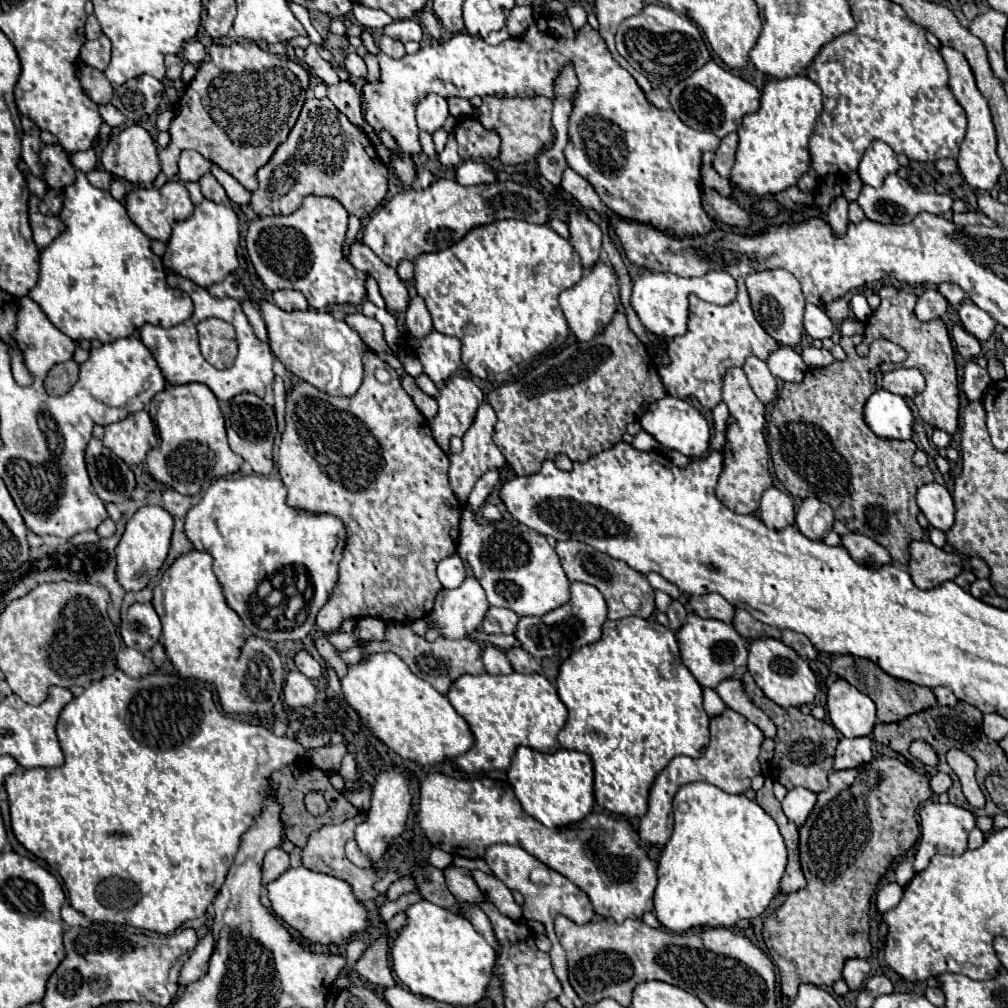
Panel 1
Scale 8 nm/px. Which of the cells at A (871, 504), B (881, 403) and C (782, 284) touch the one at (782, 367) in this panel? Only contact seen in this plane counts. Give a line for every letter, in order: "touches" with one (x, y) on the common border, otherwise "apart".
A: touches (796, 382)
B: apart
C: touches (788, 345)

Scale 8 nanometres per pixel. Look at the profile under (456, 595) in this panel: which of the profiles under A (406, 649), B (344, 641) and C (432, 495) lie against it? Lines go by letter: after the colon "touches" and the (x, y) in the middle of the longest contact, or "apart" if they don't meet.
A: touches (452, 637)
B: apart
C: touches (434, 602)

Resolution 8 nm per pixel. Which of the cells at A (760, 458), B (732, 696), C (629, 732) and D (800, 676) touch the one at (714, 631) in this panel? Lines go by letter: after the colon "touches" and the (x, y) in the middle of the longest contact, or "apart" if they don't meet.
A: apart
B: touches (722, 680)
C: touches (685, 664)
D: touches (747, 653)

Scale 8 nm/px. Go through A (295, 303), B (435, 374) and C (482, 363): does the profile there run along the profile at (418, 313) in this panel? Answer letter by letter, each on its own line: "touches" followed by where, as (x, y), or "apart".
A: apart
B: touches (419, 337)
C: touches (427, 309)

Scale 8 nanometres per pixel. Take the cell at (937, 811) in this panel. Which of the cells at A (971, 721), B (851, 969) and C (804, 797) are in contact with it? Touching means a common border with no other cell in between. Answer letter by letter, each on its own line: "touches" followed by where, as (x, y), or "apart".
A: touches (959, 805)
B: apart
C: apart

